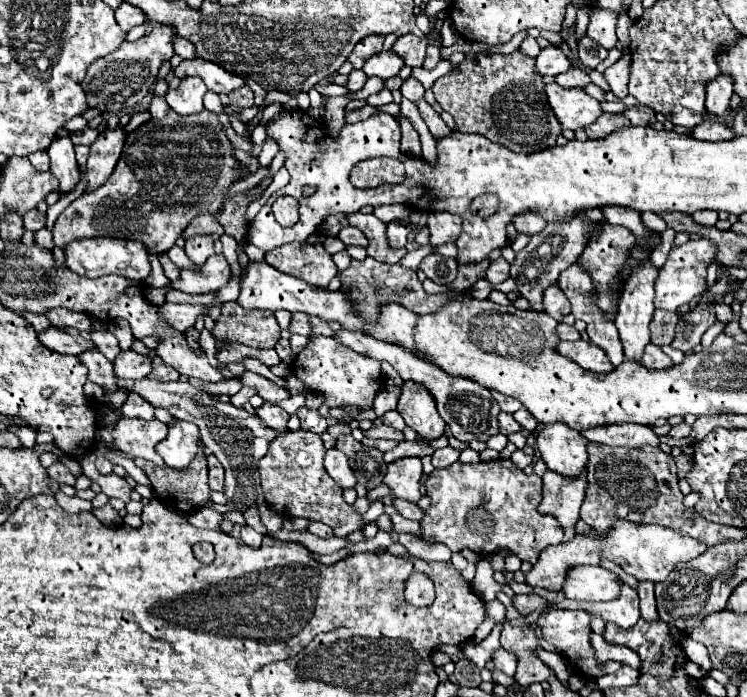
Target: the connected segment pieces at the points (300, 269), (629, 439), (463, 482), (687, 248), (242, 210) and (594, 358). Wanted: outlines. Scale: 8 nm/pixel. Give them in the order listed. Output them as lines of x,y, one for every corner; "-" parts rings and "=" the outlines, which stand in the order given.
284,244
266,254
266,262
284,274
328,288
338,266
322,244
=
614,424
602,426
582,432
590,442
600,442
606,446
624,446
624,448
638,448
638,446
660,446
660,436
654,434
648,426
634,426
634,424
=
482,450
480,460
492,460
492,462
478,462
478,464
464,464
454,462
448,468
434,470
428,480
428,494
432,498
432,506
426,510
426,516
422,518
422,530
426,542
444,542
452,552
460,552
464,548
470,548
472,552
478,552
480,556
490,556
502,550
514,552
520,560
528,560
530,564
538,562
538,554
550,546
560,544
564,540
564,530
558,526
556,518
550,514
538,512
538,498
542,498
542,478
536,474
526,474
522,468
516,468
512,460
496,460
496,450
=
700,238
700,240
688,240
684,246
672,248
666,260
666,266
662,266
660,276
656,280
656,308
672,310
676,312
684,304
688,304
692,298
700,296
708,286
706,286
706,268
716,256
716,244
712,240
=
236,194
230,202
226,202
224,212
220,214
218,222
224,226
226,234
234,236
238,242
242,238
246,238
248,228
246,228
246,204
250,200
246,198
246,194
=
586,340
560,342
558,352
564,354
566,358
574,358
574,362
578,362
584,370
590,370
590,372
614,370
614,366
610,366
610,360
606,358
606,354
602,354
602,350
598,346
594,346
592,342
586,342

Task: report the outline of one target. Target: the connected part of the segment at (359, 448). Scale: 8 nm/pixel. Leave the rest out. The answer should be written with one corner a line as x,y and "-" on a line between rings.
338,436
336,448
348,456
350,468
354,470
358,484
362,484
366,490
372,490
382,484
388,464
384,462
380,450
366,448
362,446
362,442
350,440
350,436

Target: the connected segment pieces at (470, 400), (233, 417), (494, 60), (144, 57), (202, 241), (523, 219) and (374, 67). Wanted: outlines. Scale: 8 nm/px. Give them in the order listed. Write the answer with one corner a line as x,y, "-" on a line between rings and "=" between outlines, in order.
340,328
334,334
334,340
348,346
348,348
352,348
354,352
366,354
366,356
376,358
380,362
386,360
388,364
392,364
398,370
398,374
404,380
422,382
432,392
432,396
436,400
436,406
438,406
438,412
444,418
444,422
448,424
452,436
458,438
460,442
470,442
470,440
486,442
490,436
500,434
500,428
498,428
500,406
498,406
498,402
494,402
490,390
486,390
484,386
478,386
478,382
470,382
466,378
450,378
450,374
446,374
444,370
438,370
438,366
416,358
408,350
402,350
400,346
390,346
386,342
378,342
376,338
370,338
366,334
358,334
356,330
342,330
=
116,376
116,382
120,388
140,394
144,400
148,400
156,408
168,410
178,420
194,422
198,424
200,438
204,446
220,460
220,464
226,470
226,484
224,484
224,496
226,496
226,508
244,512
250,506
264,504
264,494
260,488
258,478
258,460
266,454
268,444
278,436
272,428
268,428
256,414
250,414
246,410
234,408
230,402
216,400
208,392
202,392
200,388
194,388
188,382
160,382
152,378
142,378
138,382
126,382
124,378
=
518,50
512,54
484,54
484,52
472,54
470,52
466,54
466,60
460,64
460,72
438,78
432,86
432,92
440,102
442,110
454,116
458,132
482,134
488,140
498,142
514,152
528,154
536,150
546,150
556,144
556,136
562,132
554,112
546,102
544,82
542,82
542,76
534,70
534,58
528,58
=
156,24
150,34
136,42
122,42
118,50
90,64
88,74
82,80
82,88
88,96
88,106
98,108
100,112
118,112
142,102
154,88
160,66
174,56
174,38
178,38
178,34
174,34
174,26
=
194,236
194,238
186,240
184,250
196,266
202,266
214,254
214,242
208,236
=
520,214
514,218
512,222
518,230
518,234
540,234
546,228
546,222
542,222
542,218
538,214
=
380,52
380,54
374,54
370,56
362,70
366,72
366,76
380,76
380,78
392,78
400,72
400,68
404,66
402,58
396,56
394,52

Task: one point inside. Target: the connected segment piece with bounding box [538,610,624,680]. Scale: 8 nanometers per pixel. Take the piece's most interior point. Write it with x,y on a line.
569,630

